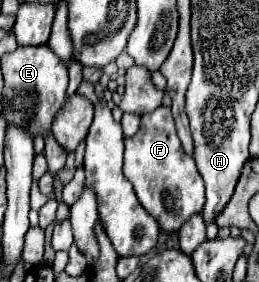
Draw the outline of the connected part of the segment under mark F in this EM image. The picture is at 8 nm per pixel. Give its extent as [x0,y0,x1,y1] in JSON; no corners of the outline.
[124,106,204,234]

